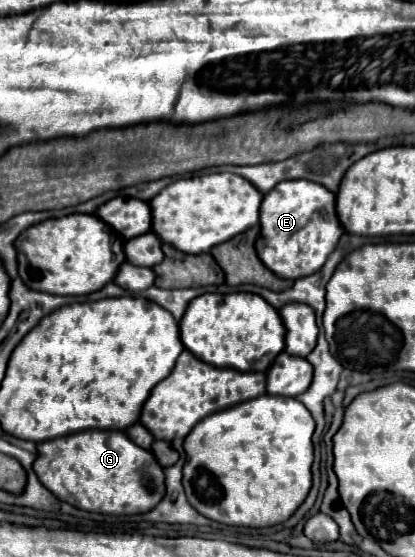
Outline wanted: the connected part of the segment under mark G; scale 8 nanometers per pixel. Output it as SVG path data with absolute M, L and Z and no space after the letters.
M89 429L37 443L33 469L39 481L55 497L95 513L145 513L165 495L163 469L155 461L153 453L137 447L123 431Z

